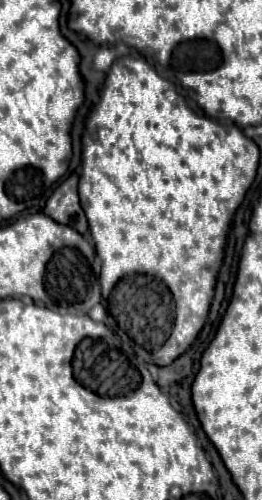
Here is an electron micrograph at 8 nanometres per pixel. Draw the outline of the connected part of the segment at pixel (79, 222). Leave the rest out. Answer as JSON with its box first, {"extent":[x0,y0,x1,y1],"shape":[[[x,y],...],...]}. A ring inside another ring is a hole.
{"extent":[43,174,87,234],"shape":[[[71,174],[67,180],[63,180],[51,198],[45,204],[43,210],[47,216],[51,216],[55,222],[71,226],[79,234],[87,234],[87,218],[79,206],[79,196],[77,196],[77,176]]]}

